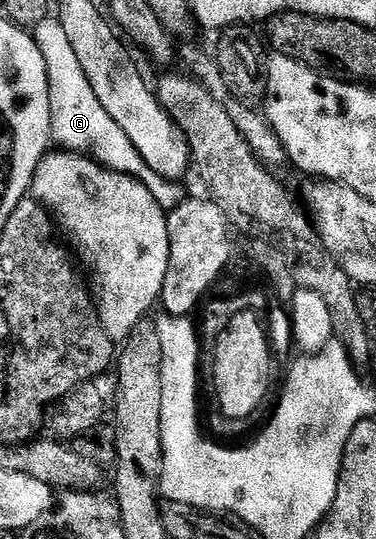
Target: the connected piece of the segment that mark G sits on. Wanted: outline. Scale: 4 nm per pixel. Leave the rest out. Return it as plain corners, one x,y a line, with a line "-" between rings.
49,17
41,21
32,29
32,34
40,53
44,57
44,65
48,73
48,97
50,98
50,134
53,142
65,152
73,152
85,155
94,162
106,167
109,171
116,171
119,175
133,175
138,182
143,183
152,194
154,199
161,205
163,211
169,213
174,207
180,205
184,200
182,193
182,183
161,178
156,172
148,169
146,163
136,153
132,141
128,141
128,133
108,117
104,105
100,105
100,100
96,98
96,93
92,90
92,85
88,85
88,77
84,77
84,69
80,69
80,60
64,33
64,25
58,23
57,18

